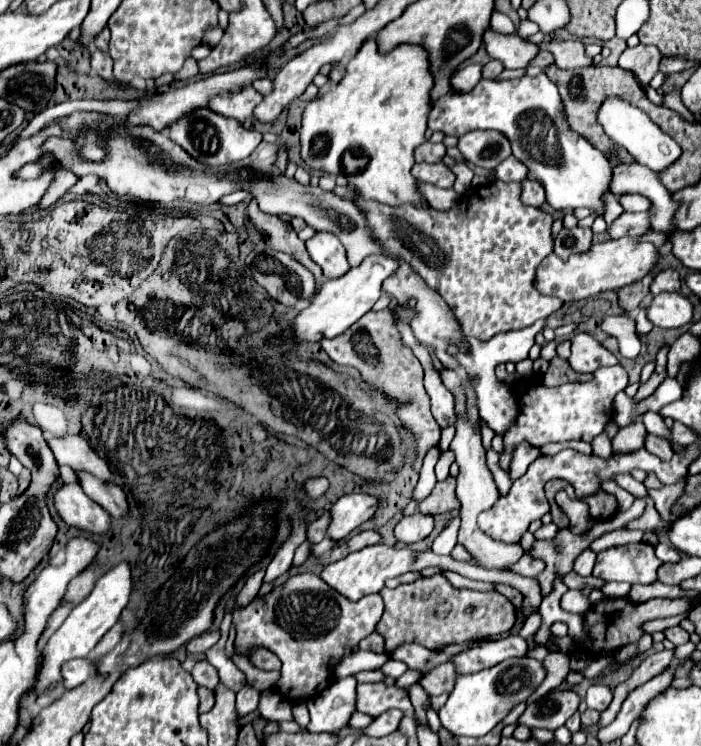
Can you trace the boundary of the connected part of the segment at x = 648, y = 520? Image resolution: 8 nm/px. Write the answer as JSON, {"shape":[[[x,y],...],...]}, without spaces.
{"shape":[[[646,497],[646,501],[648,501],[646,515],[644,515],[644,517],[640,517],[640,519],[634,519],[634,521],[632,521],[632,523],[628,523],[626,527],[628,527],[628,529],[642,529],[642,531],[650,529],[650,531],[654,531],[654,533],[658,533],[658,535],[660,535],[662,531],[666,531],[666,525],[662,523],[662,519],[660,519],[658,511],[654,509],[652,499],[650,499],[650,497]]]}

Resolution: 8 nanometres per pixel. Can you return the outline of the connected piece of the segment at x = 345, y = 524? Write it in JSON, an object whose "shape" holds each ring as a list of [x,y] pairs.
{"shape":[[[350,493],[340,497],[330,509],[332,523],[328,527],[328,535],[336,541],[348,537],[348,533],[374,517],[378,505],[380,499],[368,493]]]}

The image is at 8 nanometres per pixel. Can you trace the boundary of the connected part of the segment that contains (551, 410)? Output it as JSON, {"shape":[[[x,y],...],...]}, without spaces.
{"shape":[[[620,365],[611,367],[602,367],[596,369],[594,379],[586,381],[586,383],[564,383],[558,387],[546,387],[544,385],[544,375],[534,373],[528,379],[520,379],[520,383],[516,385],[518,397],[520,397],[520,413],[512,425],[512,429],[508,429],[508,433],[504,433],[504,451],[500,453],[500,467],[508,473],[510,463],[512,463],[512,453],[516,449],[516,445],[520,443],[530,443],[534,447],[540,445],[548,445],[548,443],[564,442],[564,439],[582,439],[582,441],[592,441],[596,435],[600,435],[606,427],[606,423],[610,421],[610,417],[614,417],[614,397],[624,391],[628,385],[628,373]]]}

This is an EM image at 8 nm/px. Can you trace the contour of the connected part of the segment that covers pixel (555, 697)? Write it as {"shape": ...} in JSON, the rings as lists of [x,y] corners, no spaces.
{"shape":[[[556,689],[544,695],[540,701],[526,707],[518,725],[526,727],[544,727],[544,729],[558,729],[562,727],[580,707],[580,697],[572,689]]]}

